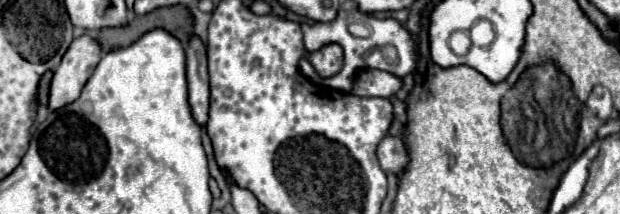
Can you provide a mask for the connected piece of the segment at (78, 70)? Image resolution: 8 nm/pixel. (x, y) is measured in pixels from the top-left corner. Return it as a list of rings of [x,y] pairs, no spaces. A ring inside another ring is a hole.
[[[88,34],[80,36],[70,44],[60,66],[54,70],[54,78],[50,84],[50,100],[48,100],[50,112],[72,104],[80,96],[86,80],[90,78],[100,58],[102,58],[100,46]]]

